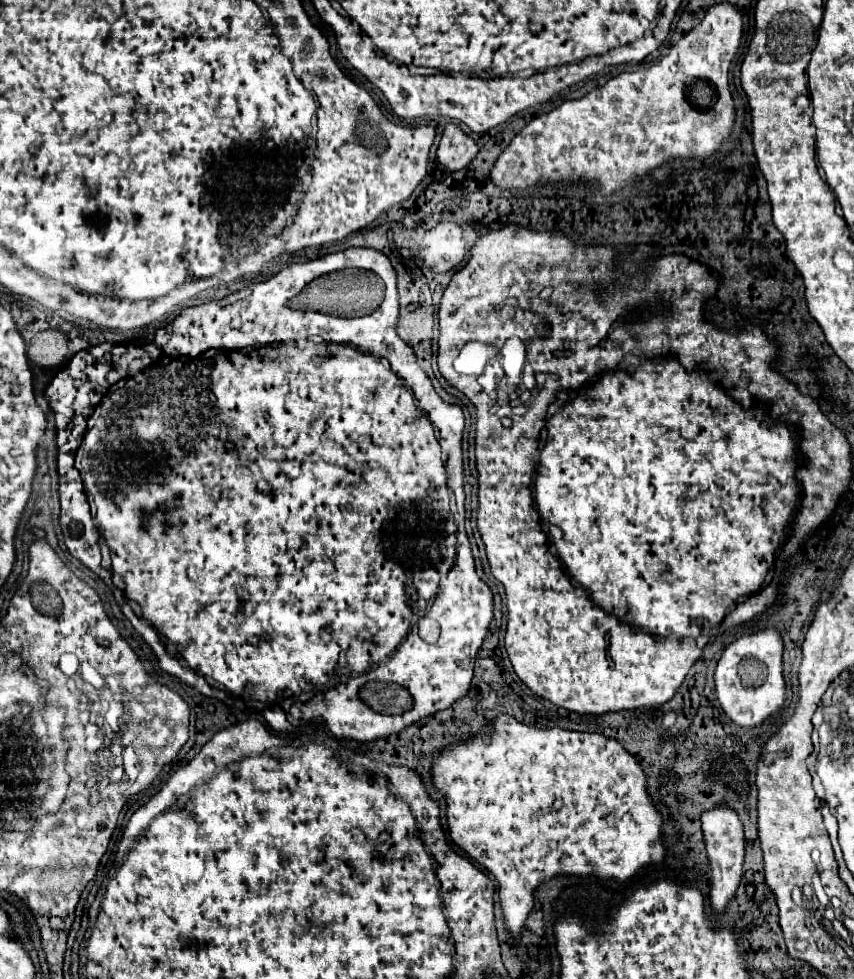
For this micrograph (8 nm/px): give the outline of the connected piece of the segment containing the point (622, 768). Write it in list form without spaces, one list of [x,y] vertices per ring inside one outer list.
[[[502,714],[490,726],[486,726],[478,736],[468,740],[466,744],[456,744],[446,748],[438,758],[432,768],[432,778],[434,786],[446,794],[446,814],[448,814],[448,830],[452,842],[462,848],[472,860],[476,860],[480,866],[490,870],[494,878],[500,884],[500,900],[502,900],[502,910],[504,910],[504,924],[510,934],[510,938],[520,938],[522,924],[526,922],[528,912],[534,906],[534,890],[538,888],[540,882],[558,876],[558,874],[574,874],[574,876],[598,876],[598,878],[616,878],[620,882],[632,878],[640,868],[652,862],[660,862],[664,858],[664,848],[660,844],[660,828],[662,828],[662,818],[656,812],[650,796],[646,794],[646,776],[636,762],[634,756],[630,756],[616,740],[610,740],[600,733],[578,732],[562,730],[562,728],[548,728],[540,730],[528,724],[520,724],[516,718]]]

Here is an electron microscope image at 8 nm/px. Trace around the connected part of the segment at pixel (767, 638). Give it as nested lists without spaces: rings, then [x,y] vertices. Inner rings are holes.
[[[776,628],[742,636],[728,644],[718,660],[716,672],[716,694],[722,710],[742,728],[762,724],[772,712],[778,712],[784,704],[786,684],[782,678],[782,638]]]

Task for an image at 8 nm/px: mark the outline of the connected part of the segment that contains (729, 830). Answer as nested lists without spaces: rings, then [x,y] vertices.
[[[718,804],[712,810],[706,810],[702,814],[702,830],[704,830],[704,840],[708,848],[708,858],[712,866],[712,890],[710,890],[710,902],[716,912],[724,912],[726,904],[732,900],[740,878],[742,878],[742,864],[744,864],[744,832],[742,832],[742,822],[738,814],[724,806]]]

